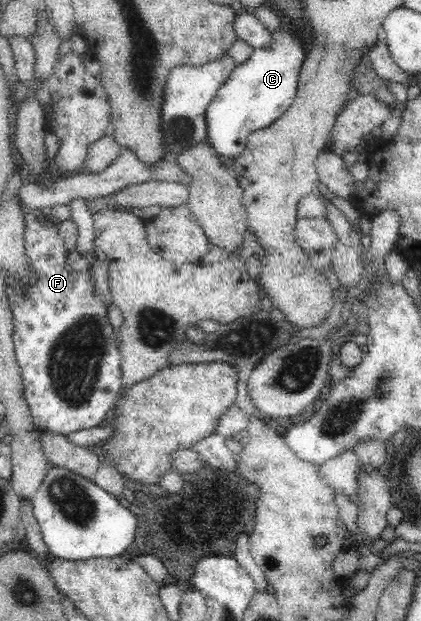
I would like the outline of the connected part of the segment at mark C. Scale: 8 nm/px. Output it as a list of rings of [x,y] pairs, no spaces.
[[[287,25],[283,28],[283,32],[273,31],[273,37],[275,37],[273,46],[265,50],[255,49],[246,63],[234,68],[233,74],[223,83],[213,100],[207,104],[204,110],[206,141],[223,161],[229,163],[239,158],[245,150],[249,134],[271,126],[291,106],[293,97],[296,95],[300,68],[309,47],[309,44],[299,42],[297,38],[299,35],[297,29],[288,28]]]

